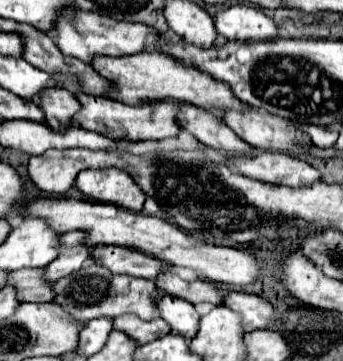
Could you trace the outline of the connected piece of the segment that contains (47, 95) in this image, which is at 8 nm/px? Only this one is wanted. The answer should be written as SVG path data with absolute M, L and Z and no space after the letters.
M49 85L47 89L43 89L35 97L35 103L45 113L45 123L53 129L65 129L79 109L75 95L67 89L57 89L57 85Z

